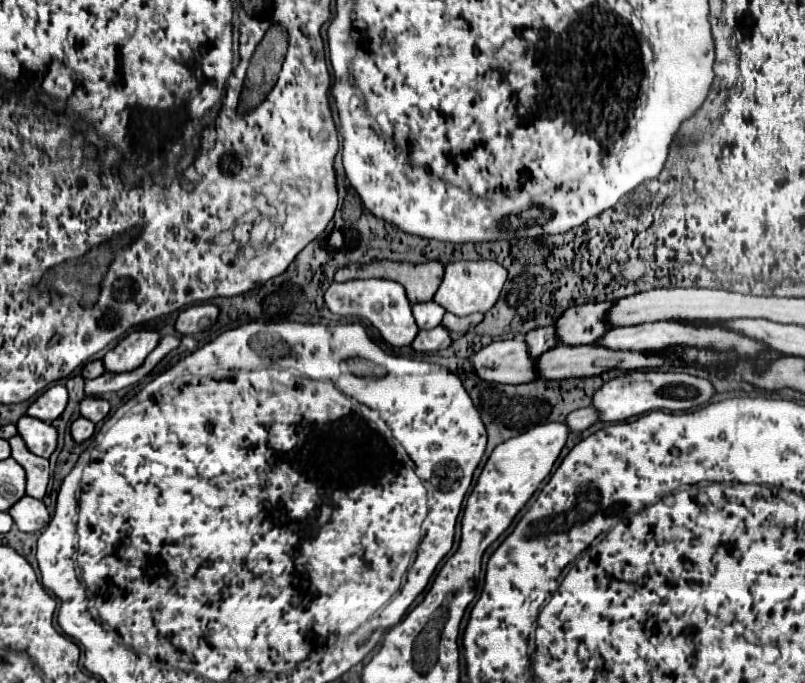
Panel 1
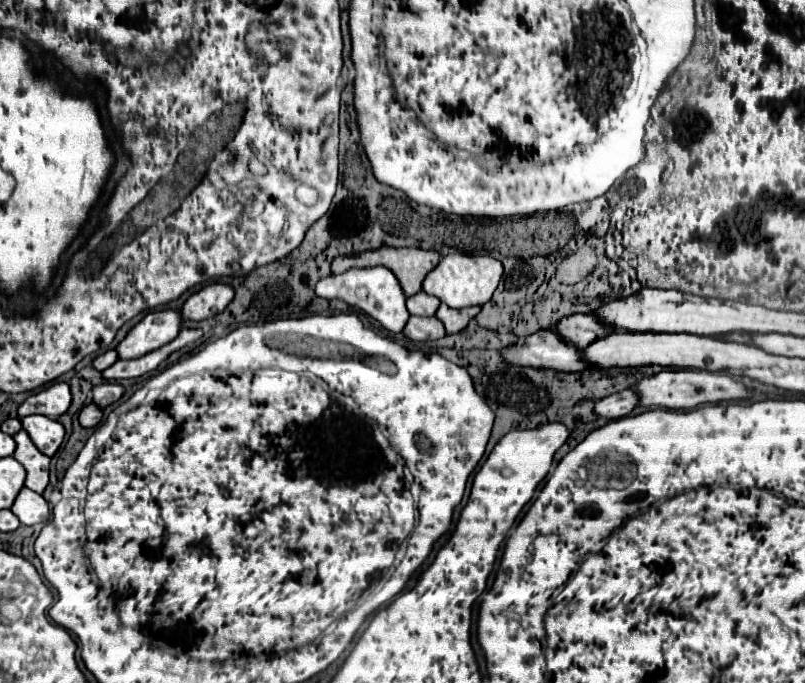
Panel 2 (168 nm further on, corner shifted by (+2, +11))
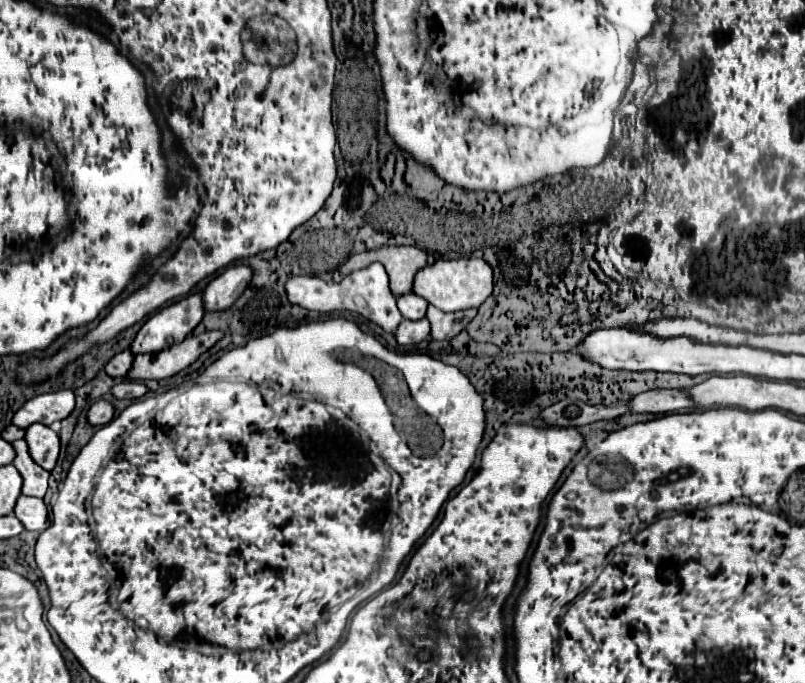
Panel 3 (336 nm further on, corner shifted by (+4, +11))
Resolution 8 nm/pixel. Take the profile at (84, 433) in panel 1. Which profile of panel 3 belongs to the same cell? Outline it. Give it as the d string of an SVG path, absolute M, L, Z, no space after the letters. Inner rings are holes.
M97 401L87 411L87 421L91 425L107 425L113 419L113 405L107 401Z

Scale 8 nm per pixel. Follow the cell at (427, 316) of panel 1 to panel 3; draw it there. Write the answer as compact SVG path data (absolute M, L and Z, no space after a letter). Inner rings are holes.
M411 291L407 295L397 297L397 307L399 307L399 311L403 313L405 319L413 319L415 321L415 319L423 319L425 317L429 303L423 297L419 297L419 295L415 295Z

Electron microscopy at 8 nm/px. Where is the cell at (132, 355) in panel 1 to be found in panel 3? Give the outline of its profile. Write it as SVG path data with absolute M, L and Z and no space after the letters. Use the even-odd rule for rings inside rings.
M201 293L189 295L157 313L153 313L147 323L139 329L131 351L137 353L159 353L171 345L181 343L205 315Z

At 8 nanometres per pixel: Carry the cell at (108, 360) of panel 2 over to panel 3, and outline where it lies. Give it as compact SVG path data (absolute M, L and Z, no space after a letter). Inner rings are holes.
M121 351L117 355L113 355L107 365L105 365L105 373L111 377L125 377L125 373L129 371L129 365L133 361L133 353L131 351Z

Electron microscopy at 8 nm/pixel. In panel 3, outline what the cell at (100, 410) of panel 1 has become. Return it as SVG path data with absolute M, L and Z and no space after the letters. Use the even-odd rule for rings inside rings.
M121 381L117 385L113 385L111 393L117 399L139 399L147 393L149 389L143 383L135 383L135 381Z

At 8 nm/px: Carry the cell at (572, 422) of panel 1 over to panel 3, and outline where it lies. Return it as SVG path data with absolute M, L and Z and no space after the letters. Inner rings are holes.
M649 389L631 397L627 407L633 413L671 413L693 407L693 403L679 389Z

